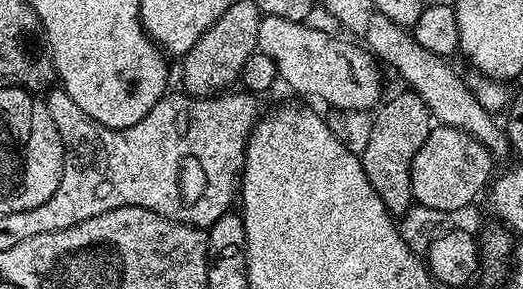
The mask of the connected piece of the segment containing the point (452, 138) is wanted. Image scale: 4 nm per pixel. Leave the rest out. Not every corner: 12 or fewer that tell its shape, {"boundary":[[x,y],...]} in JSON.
{"boundary":[[434,126],[411,161],[414,204],[458,213],[490,186],[495,160]]}

